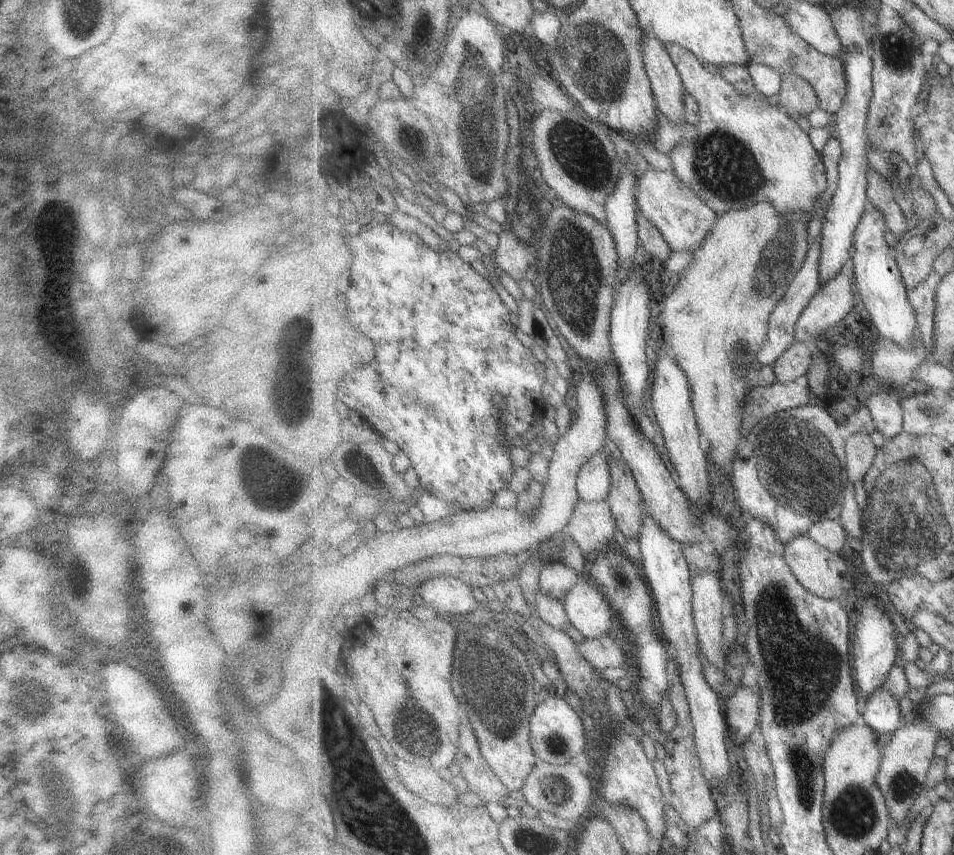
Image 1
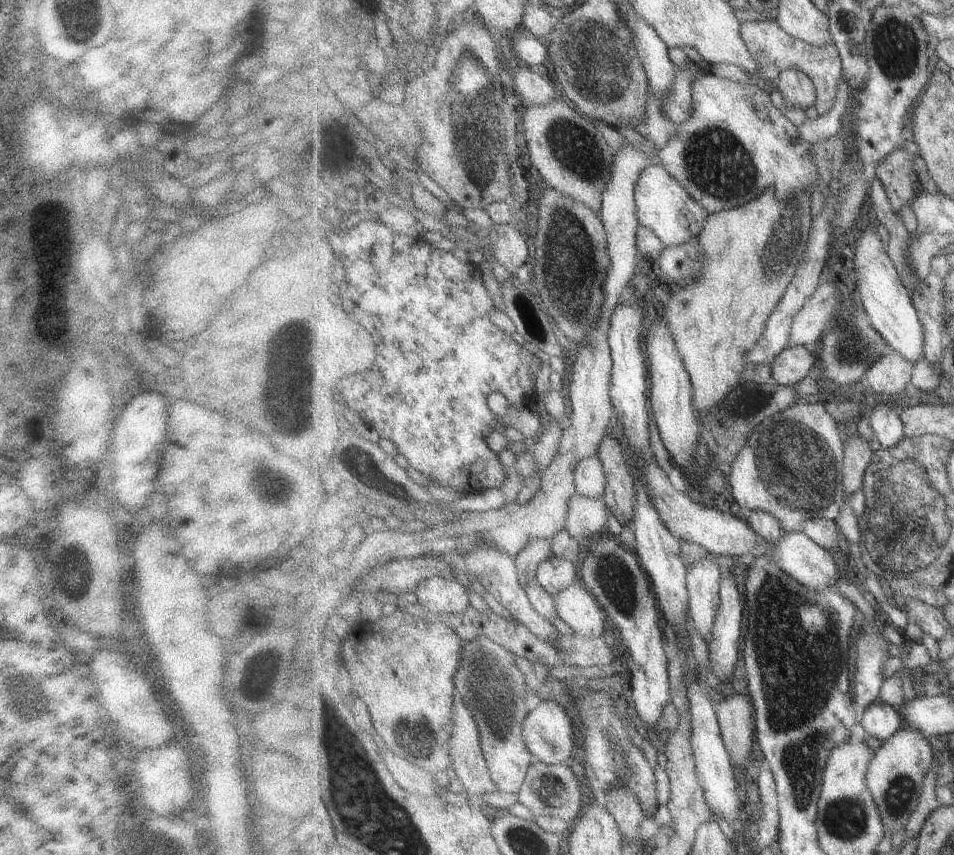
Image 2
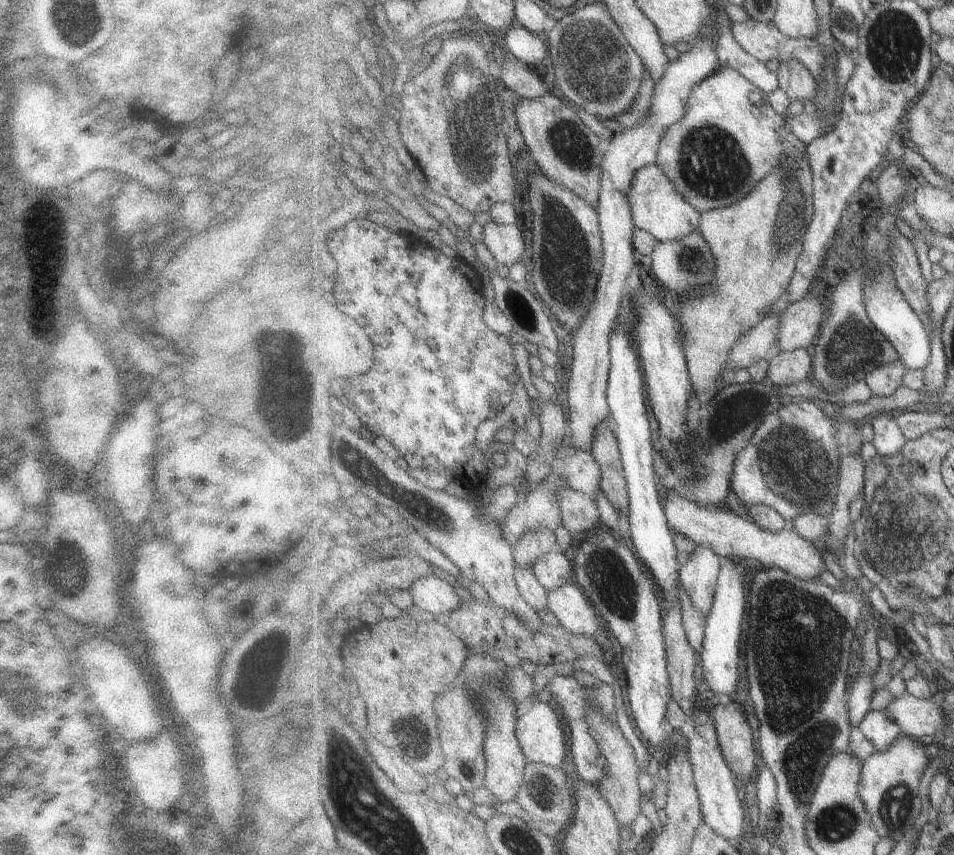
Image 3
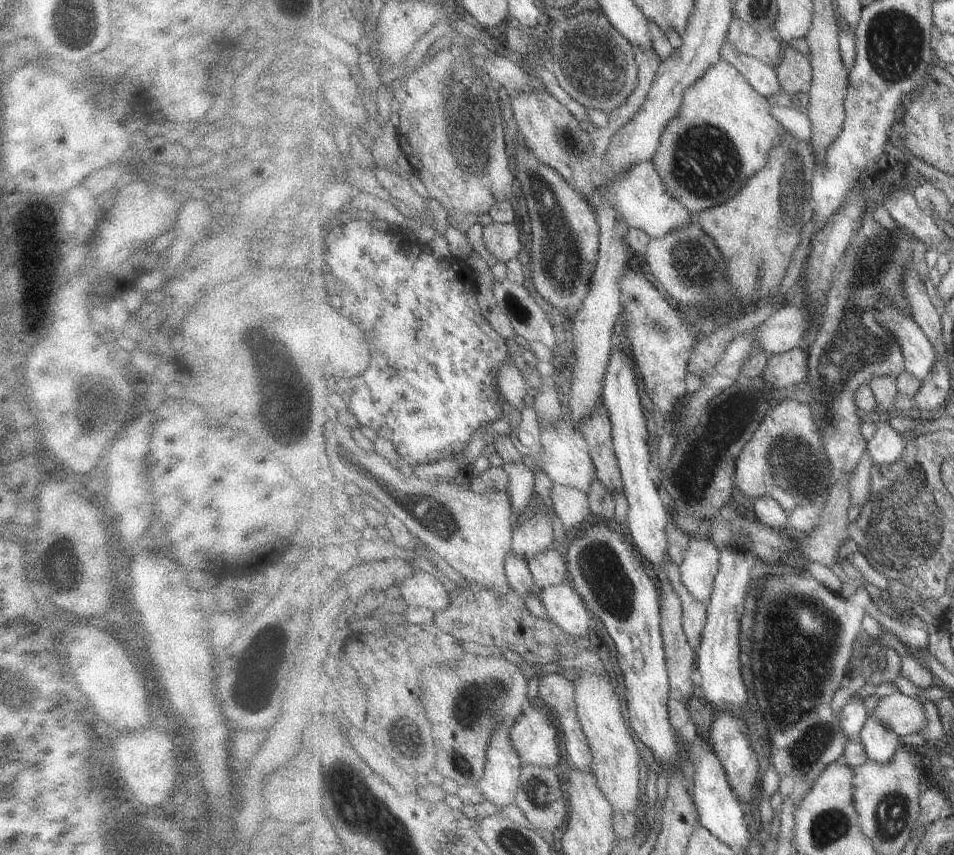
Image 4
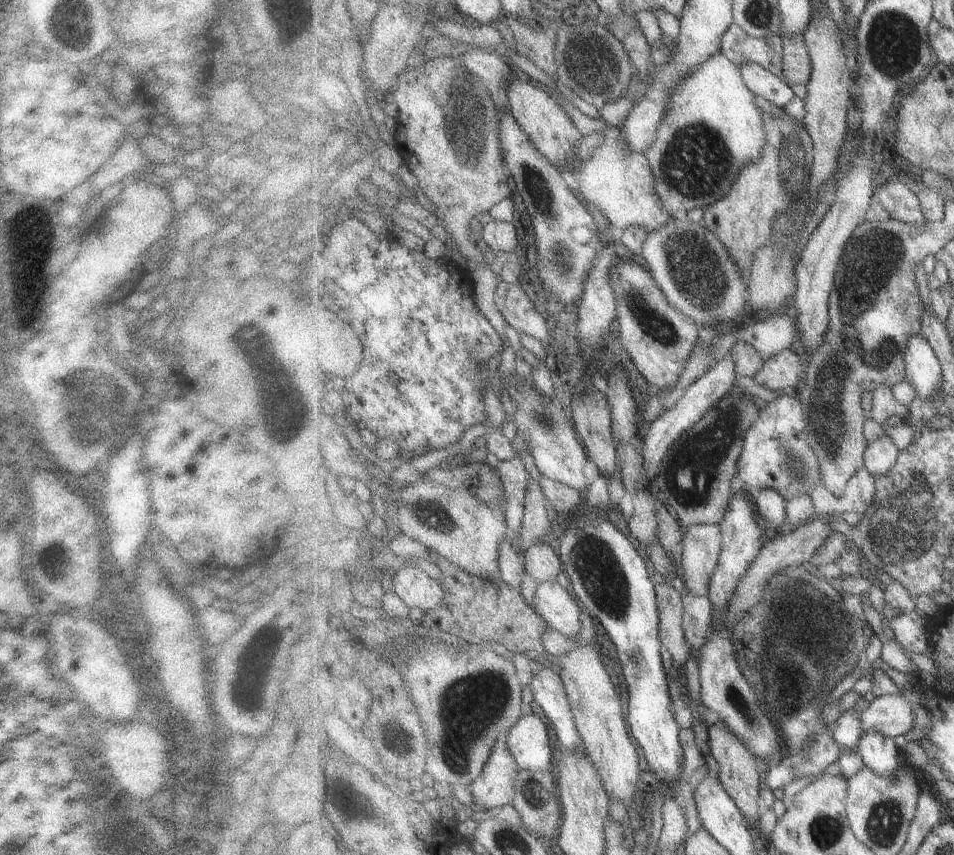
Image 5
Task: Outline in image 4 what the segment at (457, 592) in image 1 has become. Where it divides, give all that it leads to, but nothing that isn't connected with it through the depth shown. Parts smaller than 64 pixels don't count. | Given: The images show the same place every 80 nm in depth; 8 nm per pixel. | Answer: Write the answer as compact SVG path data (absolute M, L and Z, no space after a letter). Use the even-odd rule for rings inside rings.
M415 570L397 588L412 607L425 607L437 612L444 611L451 604L452 593L434 575L422 570Z

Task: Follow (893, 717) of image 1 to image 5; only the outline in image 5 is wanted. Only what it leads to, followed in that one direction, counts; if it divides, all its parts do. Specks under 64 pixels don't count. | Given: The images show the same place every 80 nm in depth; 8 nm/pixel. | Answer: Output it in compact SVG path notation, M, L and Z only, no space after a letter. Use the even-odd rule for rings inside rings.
M864 732L859 742L857 752L864 766L871 768L883 778L893 778L899 766L899 749L895 738L887 738L877 732Z

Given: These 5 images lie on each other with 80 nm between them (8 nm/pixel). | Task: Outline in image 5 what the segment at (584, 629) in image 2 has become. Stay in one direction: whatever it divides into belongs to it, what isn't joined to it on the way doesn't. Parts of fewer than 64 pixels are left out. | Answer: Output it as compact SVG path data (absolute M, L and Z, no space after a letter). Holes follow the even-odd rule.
M539 582L535 590L535 606L539 616L550 629L564 637L578 636L581 632L581 606L575 596L556 582Z

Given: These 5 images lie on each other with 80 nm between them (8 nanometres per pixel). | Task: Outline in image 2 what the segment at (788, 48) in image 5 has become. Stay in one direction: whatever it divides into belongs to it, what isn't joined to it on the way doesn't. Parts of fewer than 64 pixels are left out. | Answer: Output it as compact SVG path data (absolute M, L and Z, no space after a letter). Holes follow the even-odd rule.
M785 69L780 72L778 91L783 96L784 107L807 110L818 99L815 83L799 69Z

